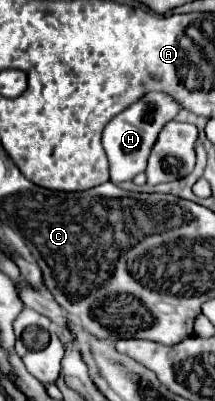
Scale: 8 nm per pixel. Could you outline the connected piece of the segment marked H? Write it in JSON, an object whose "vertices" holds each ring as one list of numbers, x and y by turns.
{"vertices":[[147,93,143,99,139,99,137,103,133,103,131,107,127,107,123,113,119,113,109,121,109,125,103,131,103,149,109,159,109,171,113,183,131,181,137,173,145,171,147,157,157,141,159,131,167,121,171,121,177,115,179,109,181,109,179,103,165,93]]}

